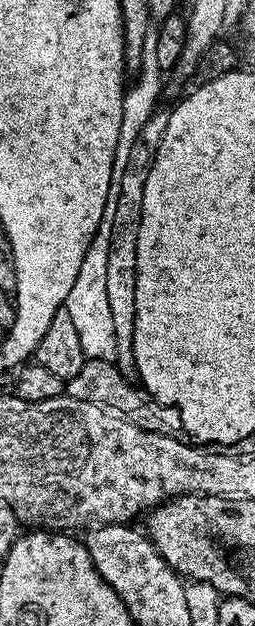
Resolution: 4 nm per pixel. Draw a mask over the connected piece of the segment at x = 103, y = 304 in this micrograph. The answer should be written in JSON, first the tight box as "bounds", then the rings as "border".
{"bounds":[63,223,117,362],"border":[[[102,223],[97,228],[97,234],[91,239],[91,247],[83,253],[83,264],[79,267],[79,275],[75,275],[75,283],[71,286],[71,291],[65,294],[65,304],[63,308],[67,315],[71,315],[72,322],[79,335],[79,344],[83,346],[83,351],[88,359],[103,359],[104,361],[116,362],[117,344],[115,343],[115,326],[111,320],[111,302],[107,300],[107,243],[109,242],[109,226]]]}

